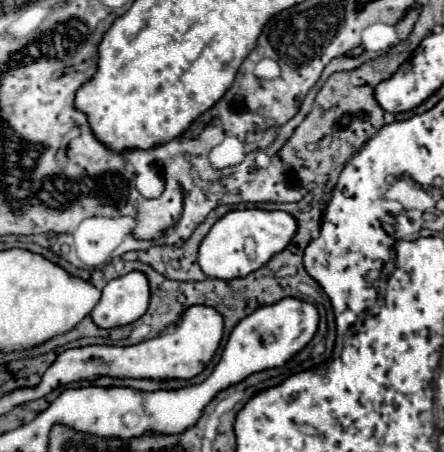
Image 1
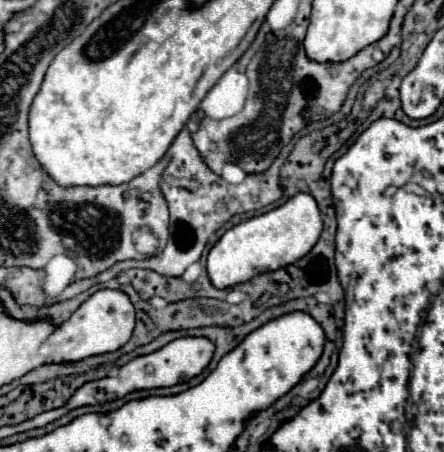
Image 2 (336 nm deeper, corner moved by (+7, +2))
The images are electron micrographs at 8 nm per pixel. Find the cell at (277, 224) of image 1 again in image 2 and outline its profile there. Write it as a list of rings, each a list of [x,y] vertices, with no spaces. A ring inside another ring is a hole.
[[[301,192],[261,216],[239,222],[229,228],[207,254],[207,274],[215,288],[229,288],[247,282],[257,274],[283,268],[305,256],[317,242],[323,220],[313,196]]]

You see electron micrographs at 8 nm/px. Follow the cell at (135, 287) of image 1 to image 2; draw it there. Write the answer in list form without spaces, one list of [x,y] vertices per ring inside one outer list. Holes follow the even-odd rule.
[[[97,290],[93,296],[89,296],[67,322],[63,322],[55,334],[47,340],[45,348],[49,348],[49,360],[51,362],[75,362],[83,360],[93,354],[105,354],[119,350],[133,332],[135,326],[135,308],[129,300],[129,296],[121,290]]]

